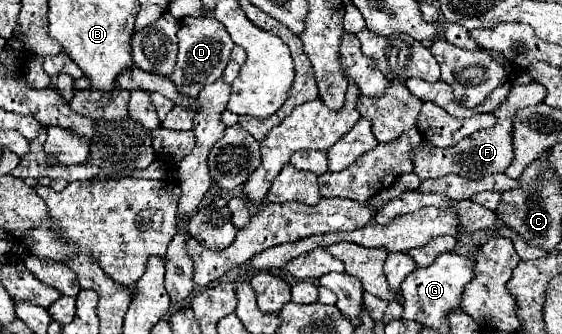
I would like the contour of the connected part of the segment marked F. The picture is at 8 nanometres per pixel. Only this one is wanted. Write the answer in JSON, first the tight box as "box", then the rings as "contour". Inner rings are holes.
{"box":[410,81,546,179],"contour":[[[532,81],[528,85],[512,85],[508,97],[492,111],[492,115],[496,117],[494,127],[476,131],[452,147],[436,147],[436,145],[422,141],[422,145],[416,151],[410,151],[414,173],[420,179],[438,179],[448,173],[456,173],[456,175],[468,177],[468,179],[478,179],[478,177],[486,177],[492,173],[504,173],[506,167],[510,165],[510,159],[514,157],[514,151],[510,145],[512,117],[516,115],[518,109],[522,109],[526,105],[540,105],[544,101],[544,97],[546,97],[546,87],[536,81]]]}

